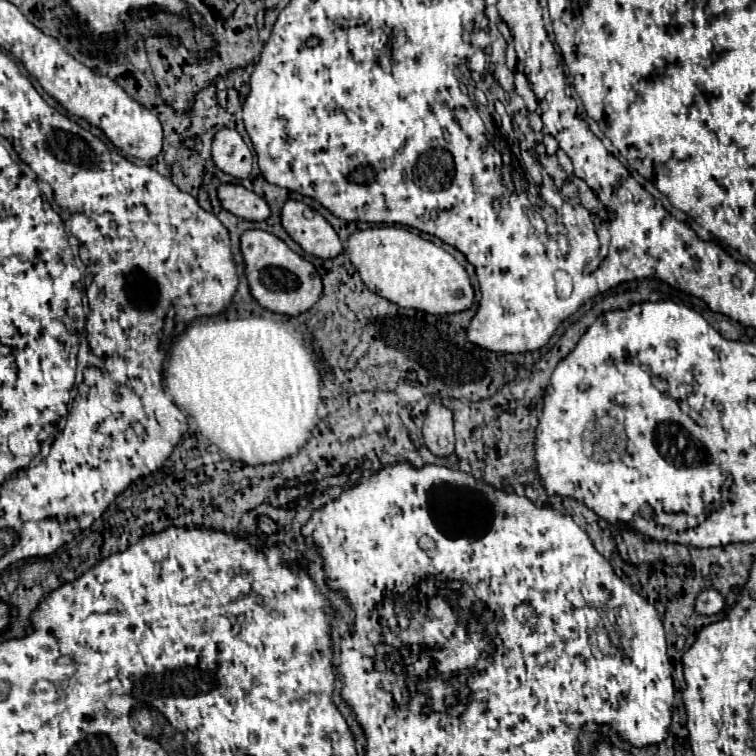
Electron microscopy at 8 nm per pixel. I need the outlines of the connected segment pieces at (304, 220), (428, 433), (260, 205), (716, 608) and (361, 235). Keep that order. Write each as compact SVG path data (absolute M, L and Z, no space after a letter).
M286 201L280 211L282 227L288 235L310 255L320 259L332 259L342 251L342 241L338 239L332 225L318 213L300 203L300 201Z
M440 401L429 404L422 429L424 444L434 455L446 457L455 449L453 413Z
M232 183L220 185L218 187L218 199L228 213L232 213L240 219L264 221L270 215L266 201L262 197L258 197L254 191L244 189L242 185L232 185Z
M704 589L696 599L696 611L702 615L716 615L722 609L726 609L726 599L716 589Z
M384 225L356 231L348 237L346 255L372 293L400 307L420 309L430 315L446 315L464 311L474 301L474 289L464 267L442 247L404 227Z

